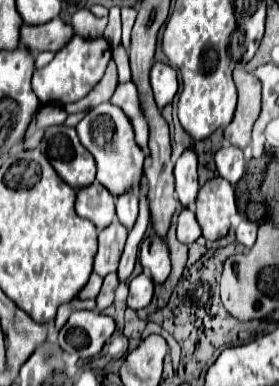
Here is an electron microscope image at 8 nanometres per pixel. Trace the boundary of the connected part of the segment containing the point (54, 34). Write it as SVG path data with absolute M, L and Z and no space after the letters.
M53 19L45 25L23 25L21 29L21 41L31 49L31 51L53 51L57 53L61 47L65 47L75 35L73 25Z

